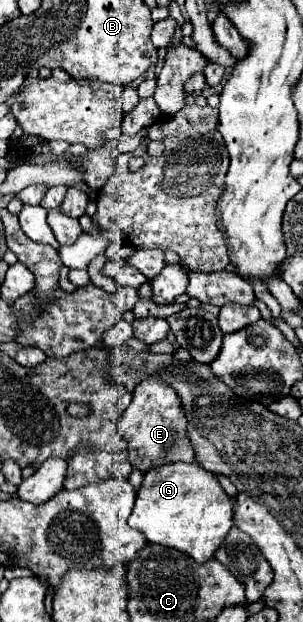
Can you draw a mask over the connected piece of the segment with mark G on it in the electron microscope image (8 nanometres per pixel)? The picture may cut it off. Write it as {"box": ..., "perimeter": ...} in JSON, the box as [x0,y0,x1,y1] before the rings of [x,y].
{"box":[128,463,232,563],"perimeter":[[[198,463],[162,465],[144,475],[128,525],[142,531],[150,543],[178,549],[194,557],[196,563],[206,563],[232,527],[232,499],[220,487],[216,475]]]}

